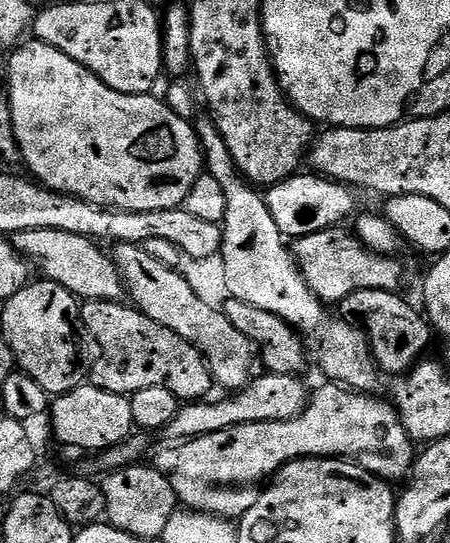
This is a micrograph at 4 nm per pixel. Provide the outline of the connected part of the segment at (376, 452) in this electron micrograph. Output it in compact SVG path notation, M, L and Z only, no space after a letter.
M327 382L324 385L324 388L319 388L316 392L314 389L310 393L305 410L291 420L238 424L232 428L217 430L213 434L175 442L167 446L171 448L163 448L156 454L153 466L158 472L169 477L171 485L175 487L176 501L184 509L220 518L244 516L253 506L253 502L257 502L264 481L274 477L279 469L293 463L294 460L342 458L360 464L366 472L373 473L380 480L402 481L410 473L417 452L416 449L411 449L413 441L400 422L398 411L390 403L387 405L379 400L371 400L375 398L346 386L334 382Z

